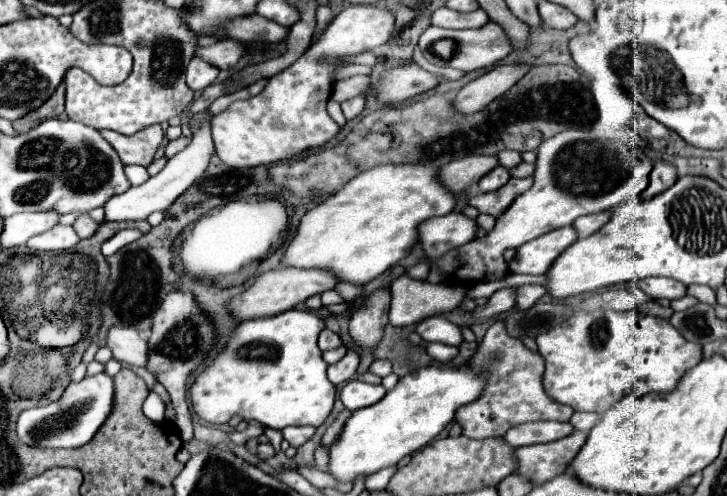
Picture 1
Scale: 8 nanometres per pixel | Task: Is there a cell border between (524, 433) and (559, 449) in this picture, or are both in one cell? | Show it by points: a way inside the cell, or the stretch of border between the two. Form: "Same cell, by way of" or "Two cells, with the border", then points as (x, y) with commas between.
Two cells, with the border (516, 448), (521, 448), (522, 446), (527, 445), (553, 442), (554, 440), (564, 438), (564, 436), (569, 436), (569, 433), (572, 433), (575, 429)

